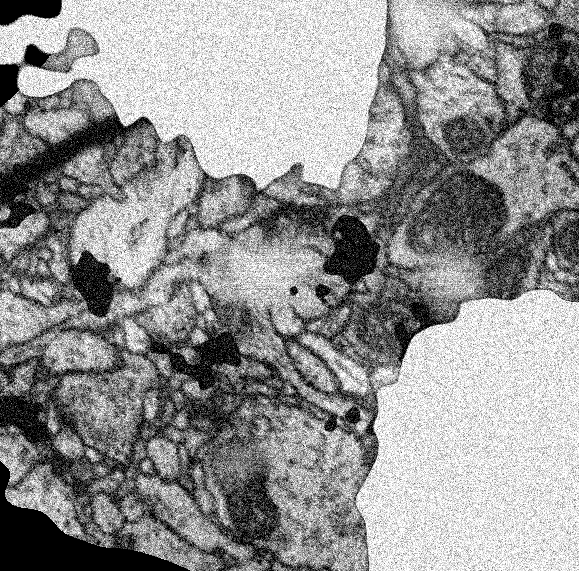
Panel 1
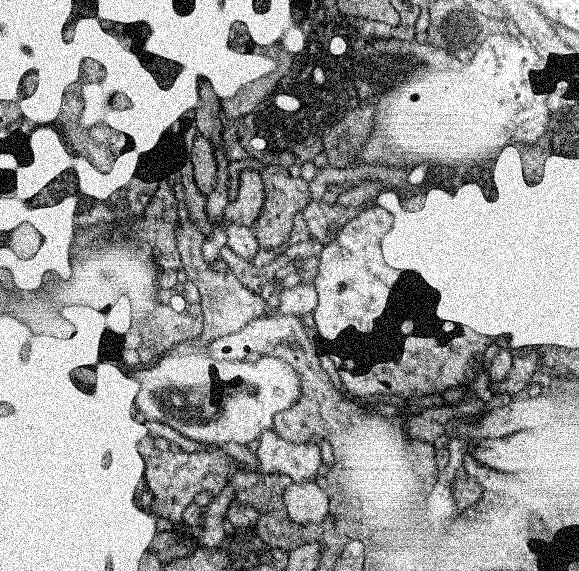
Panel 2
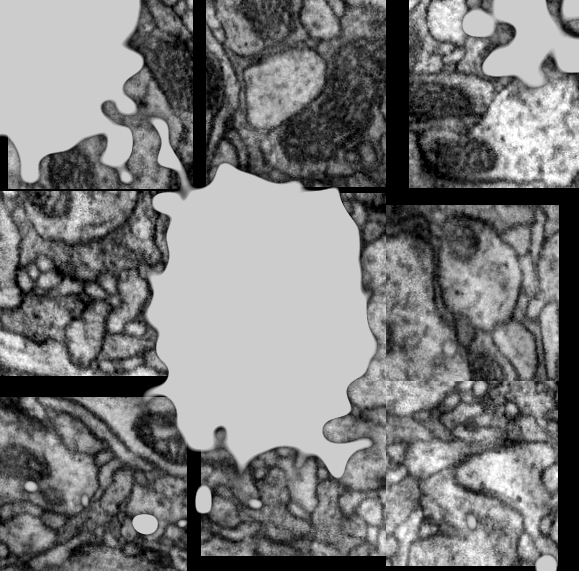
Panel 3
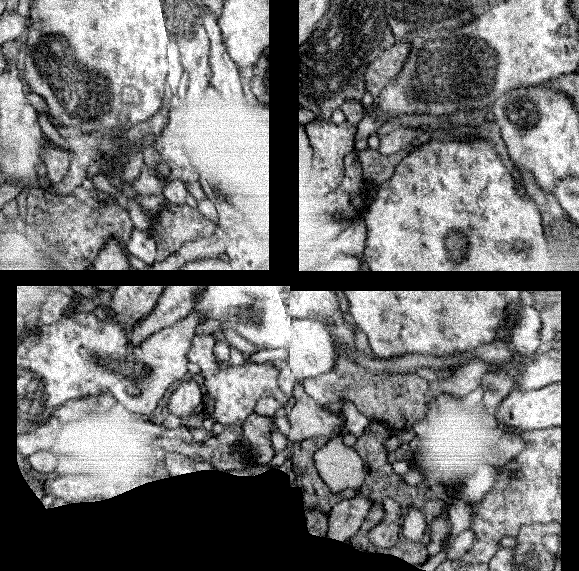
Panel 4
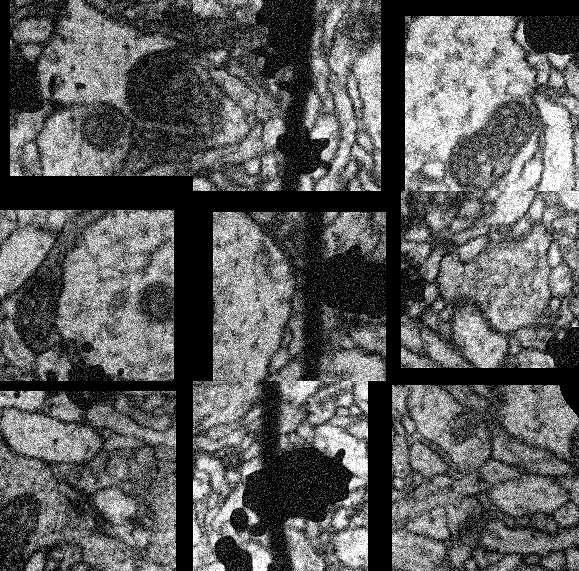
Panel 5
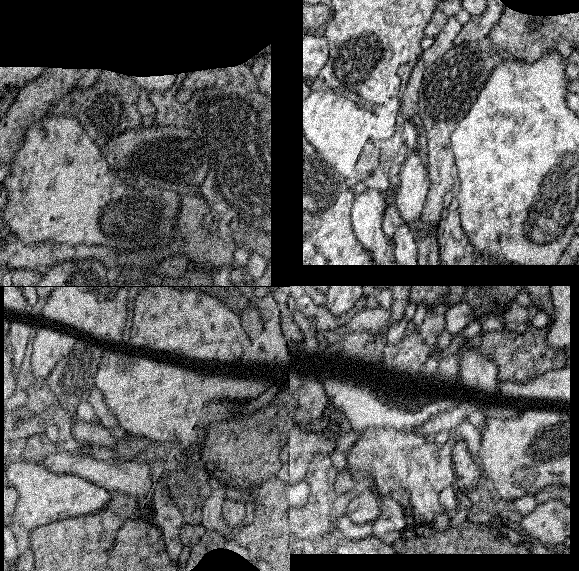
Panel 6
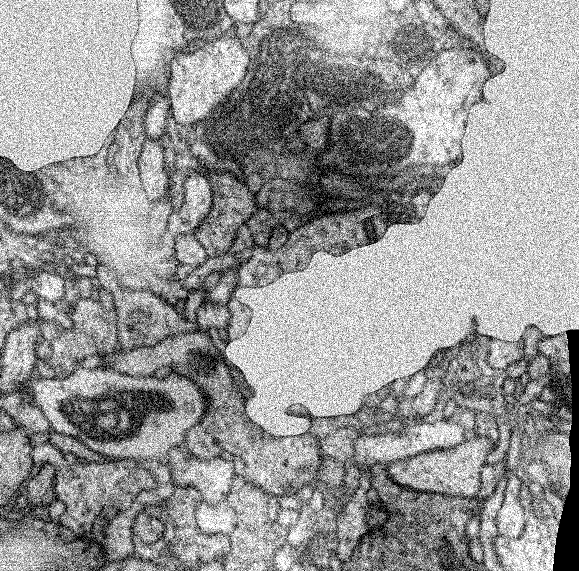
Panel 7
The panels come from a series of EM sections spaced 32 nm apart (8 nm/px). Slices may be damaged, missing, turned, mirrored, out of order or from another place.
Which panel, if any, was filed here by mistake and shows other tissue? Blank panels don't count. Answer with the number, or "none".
none

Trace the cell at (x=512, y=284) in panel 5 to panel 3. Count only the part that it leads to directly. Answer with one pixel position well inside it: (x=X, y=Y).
(x=45, y=319)

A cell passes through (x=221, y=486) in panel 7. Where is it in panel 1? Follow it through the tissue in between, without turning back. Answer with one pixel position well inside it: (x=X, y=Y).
(x=86, y=164)

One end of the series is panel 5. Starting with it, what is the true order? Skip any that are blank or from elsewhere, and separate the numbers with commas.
5, 1, 4, 2, 7, 6, 3

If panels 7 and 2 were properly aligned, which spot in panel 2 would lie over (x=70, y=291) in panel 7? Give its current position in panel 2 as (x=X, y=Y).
(x=155, y=278)

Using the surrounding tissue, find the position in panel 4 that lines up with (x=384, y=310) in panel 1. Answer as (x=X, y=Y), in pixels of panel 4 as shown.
(x=330, y=85)

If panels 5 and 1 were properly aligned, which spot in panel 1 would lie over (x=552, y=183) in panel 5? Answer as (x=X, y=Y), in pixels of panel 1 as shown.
(x=183, y=509)

